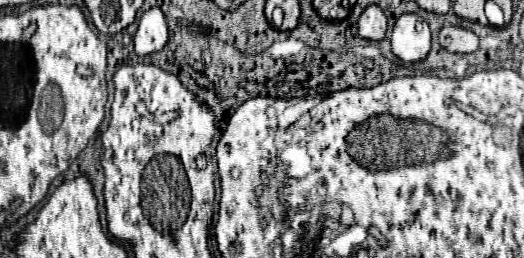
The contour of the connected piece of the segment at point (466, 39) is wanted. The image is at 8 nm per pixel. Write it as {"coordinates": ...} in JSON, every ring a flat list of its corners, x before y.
{"coordinates":[[445,25,439,33,439,43,451,53,473,53,479,47,479,37,469,29]]}

